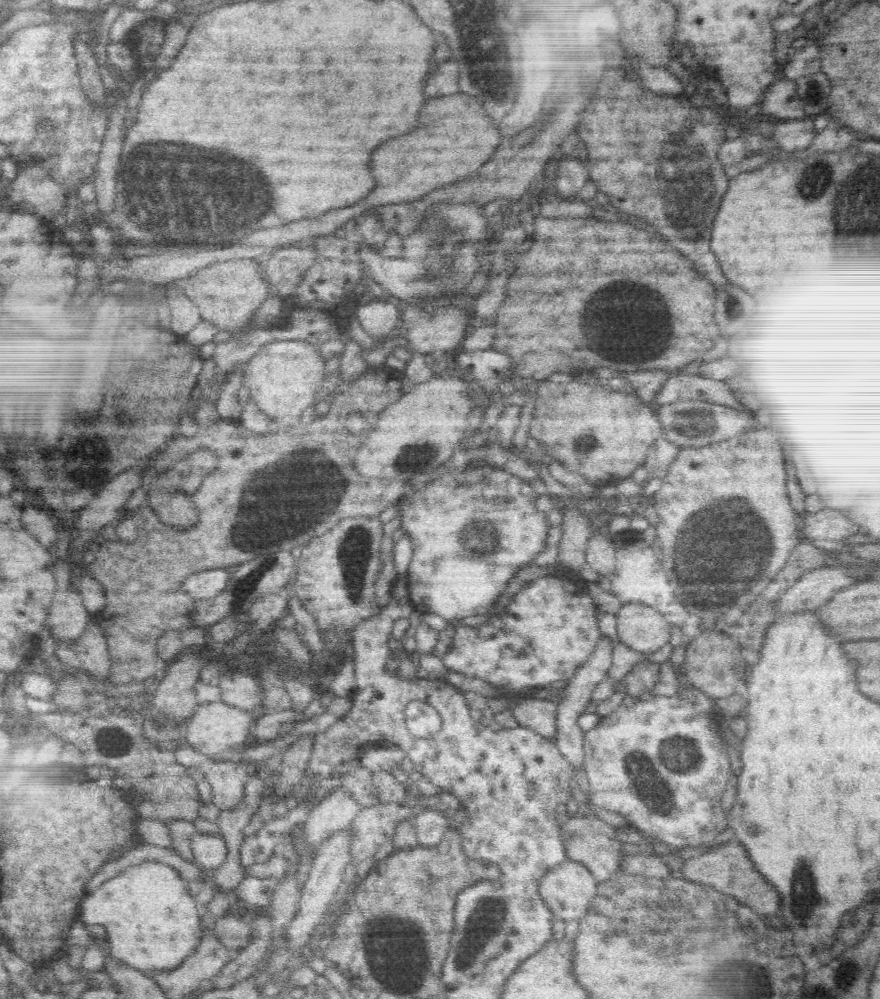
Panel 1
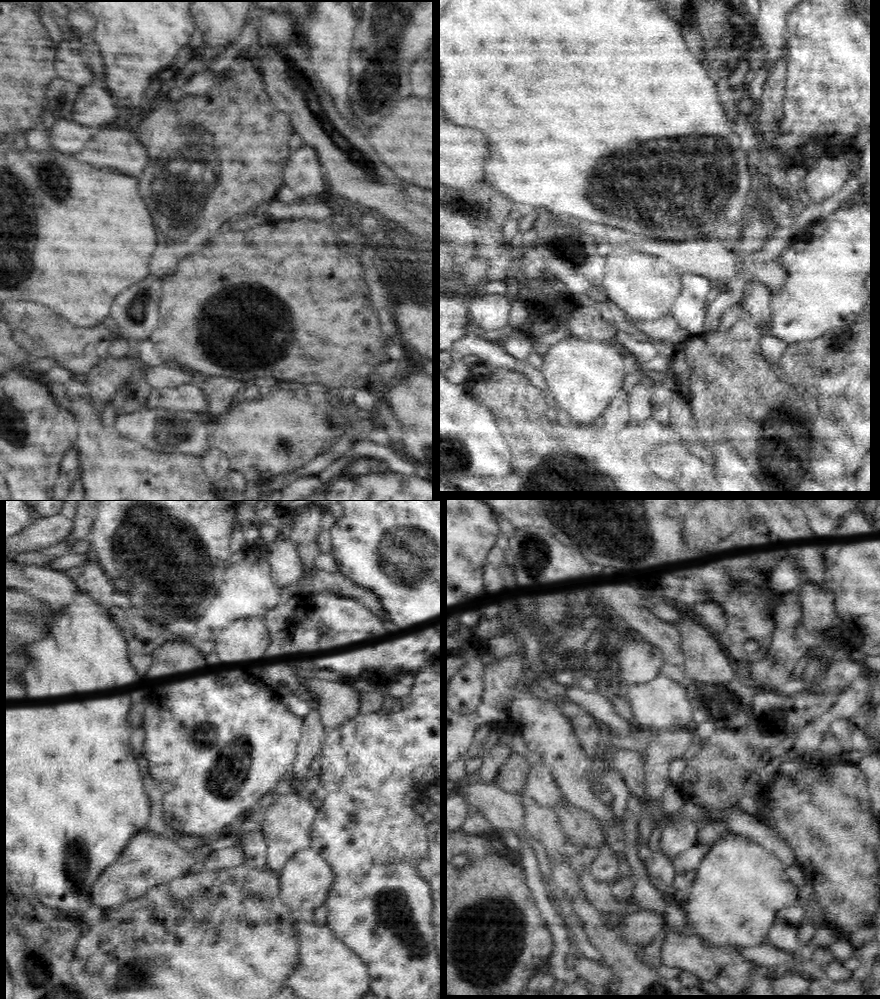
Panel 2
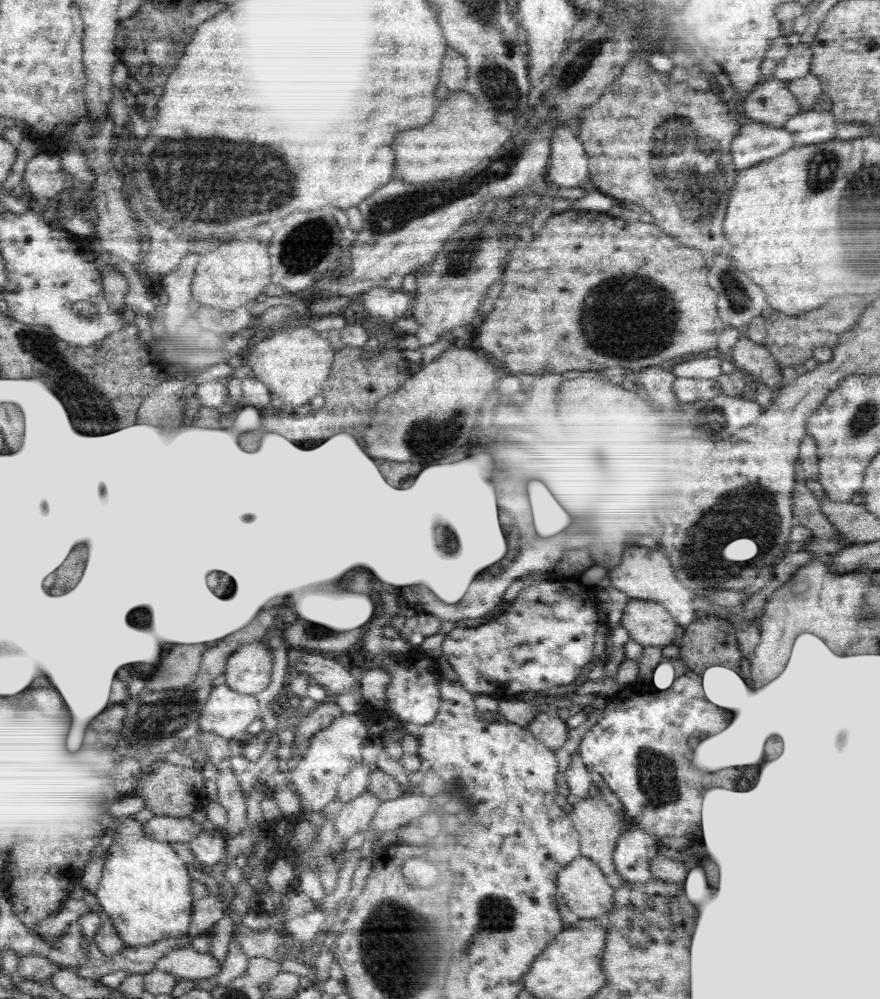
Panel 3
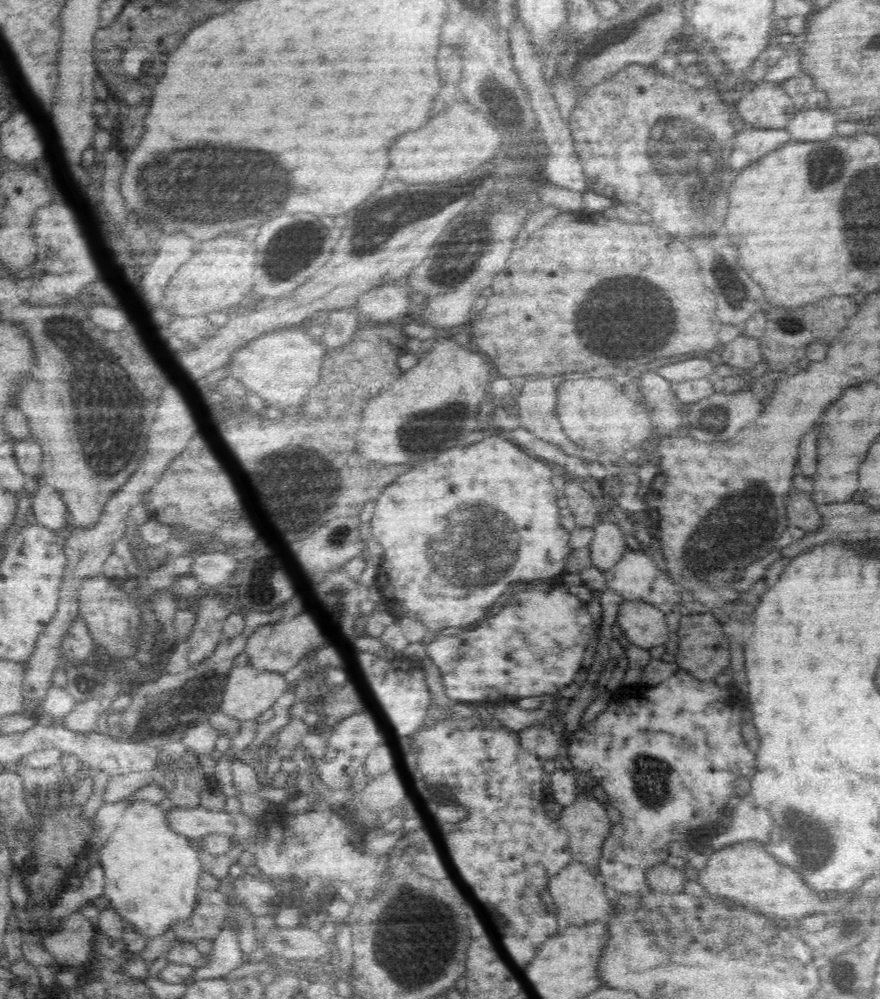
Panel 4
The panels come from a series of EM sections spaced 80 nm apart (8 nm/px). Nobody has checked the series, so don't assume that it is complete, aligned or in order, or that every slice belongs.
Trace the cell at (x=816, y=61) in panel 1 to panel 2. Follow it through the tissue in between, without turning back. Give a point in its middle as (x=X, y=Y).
(x=69, y=66)

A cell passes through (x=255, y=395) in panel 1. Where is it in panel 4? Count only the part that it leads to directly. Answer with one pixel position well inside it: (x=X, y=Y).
(x=283, y=364)

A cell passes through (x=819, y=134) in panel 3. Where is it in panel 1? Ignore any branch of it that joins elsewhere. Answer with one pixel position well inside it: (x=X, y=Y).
(x=794, y=136)

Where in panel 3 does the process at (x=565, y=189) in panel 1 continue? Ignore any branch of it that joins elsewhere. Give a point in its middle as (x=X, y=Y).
(x=569, y=167)

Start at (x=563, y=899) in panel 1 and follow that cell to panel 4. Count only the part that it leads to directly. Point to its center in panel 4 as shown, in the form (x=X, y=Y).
(x=580, y=898)

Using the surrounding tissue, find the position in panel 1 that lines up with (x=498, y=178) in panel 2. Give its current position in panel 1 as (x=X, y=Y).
(x=372, y=182)

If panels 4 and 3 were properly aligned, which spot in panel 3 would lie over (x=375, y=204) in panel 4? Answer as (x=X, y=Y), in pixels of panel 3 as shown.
(x=387, y=197)

